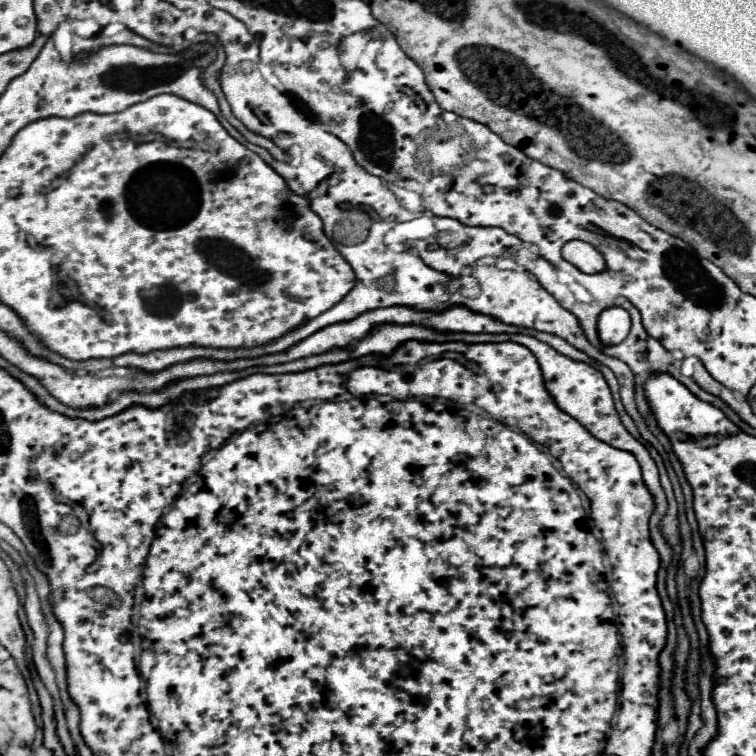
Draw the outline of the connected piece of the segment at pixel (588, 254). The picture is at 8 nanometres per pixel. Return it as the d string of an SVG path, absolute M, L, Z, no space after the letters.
M568 241L562 247L562 257L582 273L596 275L596 271L604 271L604 257L596 247L584 241Z

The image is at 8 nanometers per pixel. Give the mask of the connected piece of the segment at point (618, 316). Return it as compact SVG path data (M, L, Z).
M608 307L598 317L598 335L604 345L616 345L626 339L630 331L630 315L622 307Z

